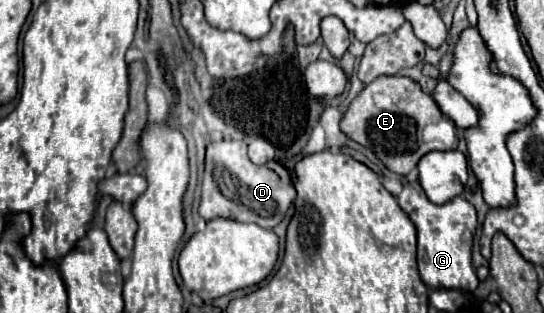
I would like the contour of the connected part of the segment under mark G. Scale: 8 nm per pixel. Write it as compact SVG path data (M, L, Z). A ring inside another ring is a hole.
M418 181L406 183L398 195L398 205L412 219L418 231L418 271L422 281L434 289L468 289L478 287L472 267L472 237L476 231L476 211L464 197L454 197L444 205L432 203Z

